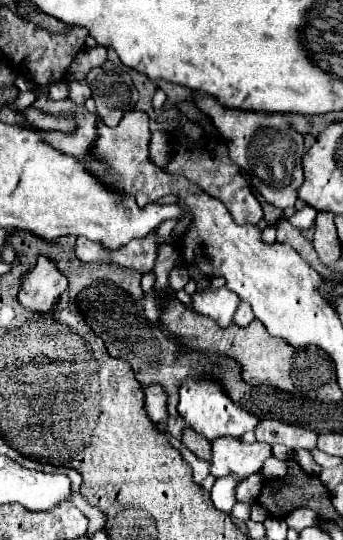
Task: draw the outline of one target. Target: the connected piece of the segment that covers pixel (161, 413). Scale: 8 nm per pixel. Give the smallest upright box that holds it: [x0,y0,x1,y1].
[143,384,167,422]

